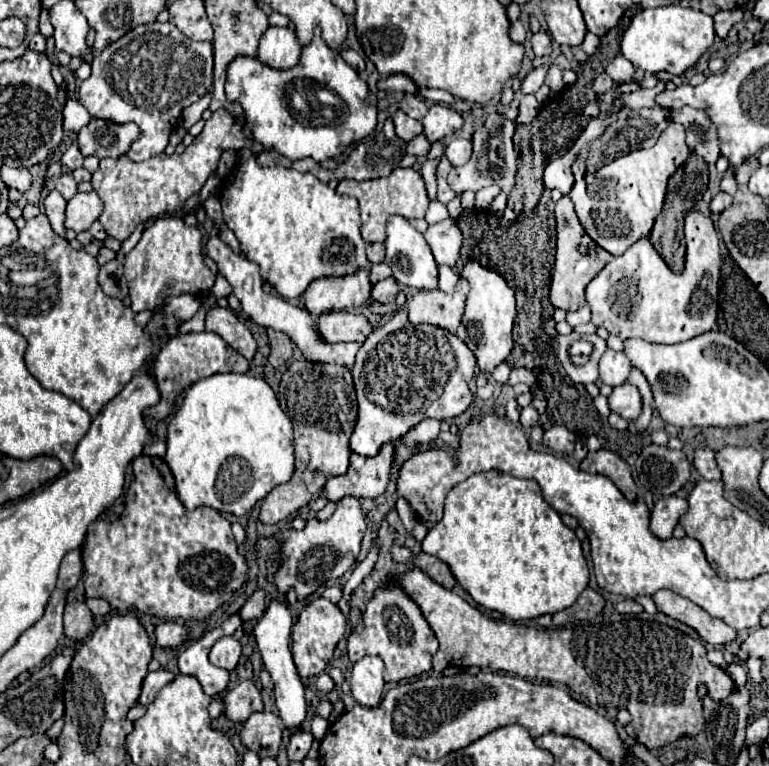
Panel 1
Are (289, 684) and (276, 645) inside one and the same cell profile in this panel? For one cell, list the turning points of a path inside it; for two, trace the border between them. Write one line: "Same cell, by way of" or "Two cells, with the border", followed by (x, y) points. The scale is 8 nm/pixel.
Same cell, by way of (287, 668), (282, 652)

